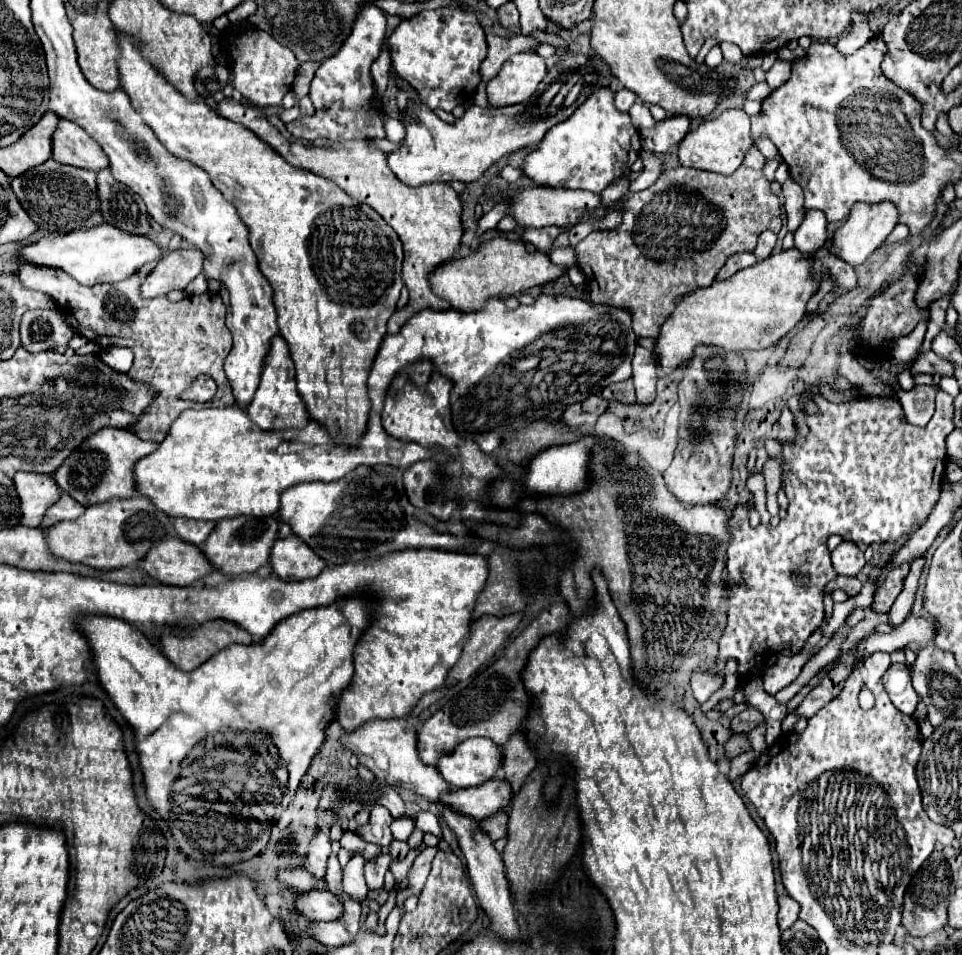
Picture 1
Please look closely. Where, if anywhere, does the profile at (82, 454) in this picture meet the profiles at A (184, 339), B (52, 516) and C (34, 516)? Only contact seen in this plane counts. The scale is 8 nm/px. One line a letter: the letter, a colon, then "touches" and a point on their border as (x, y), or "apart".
A: touches (141, 438)
B: touches (74, 498)
C: touches (55, 483)

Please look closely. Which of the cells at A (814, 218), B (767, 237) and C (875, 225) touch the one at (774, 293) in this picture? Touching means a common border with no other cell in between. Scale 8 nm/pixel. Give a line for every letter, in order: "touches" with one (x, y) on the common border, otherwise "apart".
A: touches (808, 258)
B: touches (765, 258)
C: touches (838, 258)

